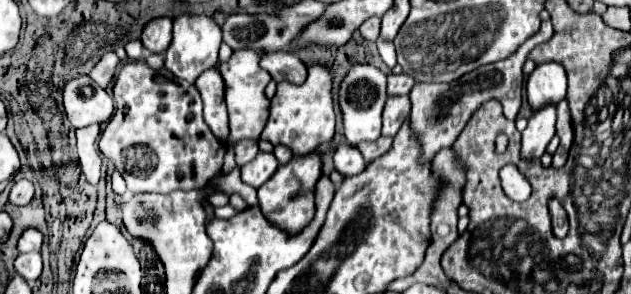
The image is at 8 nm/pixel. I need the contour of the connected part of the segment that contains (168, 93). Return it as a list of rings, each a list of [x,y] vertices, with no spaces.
[[[127,61],[123,63],[113,85],[115,111],[109,119],[105,131],[99,139],[99,151],[115,165],[123,175],[127,189],[133,193],[153,191],[153,193],[171,193],[175,189],[191,191],[201,189],[207,181],[223,167],[223,155],[227,147],[211,133],[203,121],[203,103],[195,85],[177,81],[165,67],[151,69],[147,63]]]

